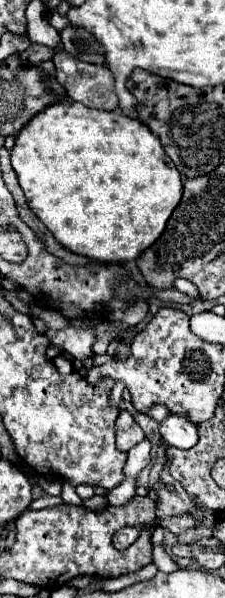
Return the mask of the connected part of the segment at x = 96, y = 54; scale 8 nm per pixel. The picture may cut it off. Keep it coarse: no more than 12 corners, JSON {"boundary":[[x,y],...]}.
{"boundary":[[87,29],[61,31],[65,51],[79,61],[105,65],[105,49]]}

